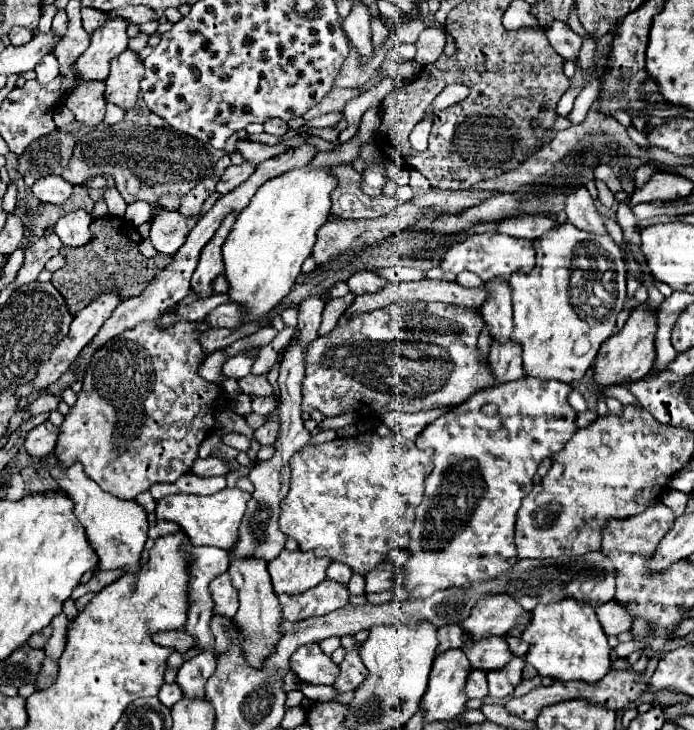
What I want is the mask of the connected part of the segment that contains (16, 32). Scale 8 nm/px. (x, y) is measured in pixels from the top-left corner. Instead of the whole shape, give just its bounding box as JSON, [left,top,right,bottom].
[9,28,33,46]

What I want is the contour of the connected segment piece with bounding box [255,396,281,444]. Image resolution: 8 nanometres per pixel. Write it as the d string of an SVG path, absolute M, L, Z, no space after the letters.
M275 396L275 412L267 416L267 422L259 430L255 430L255 438L261 444L273 444L275 438L277 438L277 432L279 432L279 426L281 426L281 422L279 422L279 408L277 408L279 402L281 402L281 396Z

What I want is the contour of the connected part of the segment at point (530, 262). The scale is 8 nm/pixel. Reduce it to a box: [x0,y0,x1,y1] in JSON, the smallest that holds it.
[439,232,535,280]

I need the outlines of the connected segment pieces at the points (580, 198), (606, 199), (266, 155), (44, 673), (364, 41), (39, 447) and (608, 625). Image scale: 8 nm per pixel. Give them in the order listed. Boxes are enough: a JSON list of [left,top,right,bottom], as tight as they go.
[[565,186,605,234],[597,180,615,206],[237,140,287,164],[37,658,59,690],[343,2,371,58],[25,420,57,458],[597,602,631,636]]

